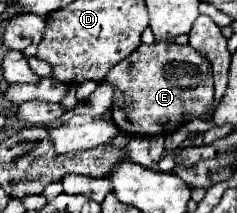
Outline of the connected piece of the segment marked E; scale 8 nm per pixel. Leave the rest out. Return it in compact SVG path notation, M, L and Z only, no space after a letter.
M154 41L152 45L142 43L138 51L118 63L102 83L114 87L110 115L114 125L130 137L172 135L192 119L212 125L210 107L214 103L214 83L210 63L188 45L172 41Z

